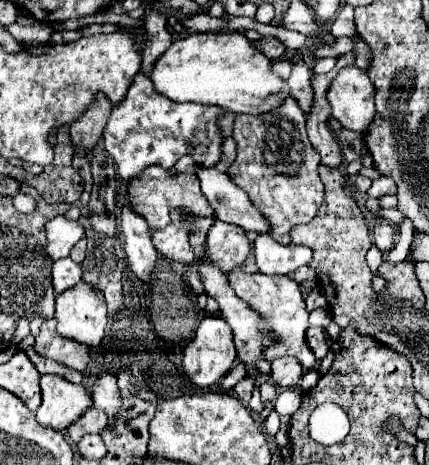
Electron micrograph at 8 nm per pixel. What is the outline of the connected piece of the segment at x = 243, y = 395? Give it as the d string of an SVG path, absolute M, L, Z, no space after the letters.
M246 375L244 379L240 379L240 381L236 383L236 387L234 387L236 395L238 395L238 397L240 397L240 401L244 401L244 403L248 403L248 401L250 401L252 389L254 389L254 377L252 377L252 375Z

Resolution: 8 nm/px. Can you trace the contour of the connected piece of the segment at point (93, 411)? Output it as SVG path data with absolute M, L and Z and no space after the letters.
M90 407L68 427L68 435L74 443L78 443L84 433L100 433L100 429L104 429L106 423L108 423L108 415L104 415L104 411L96 407Z

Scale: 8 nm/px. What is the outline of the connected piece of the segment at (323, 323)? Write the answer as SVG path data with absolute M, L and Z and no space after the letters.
M314 309L310 313L310 325L320 325L320 327L328 327L328 323L332 321L332 315L324 309Z

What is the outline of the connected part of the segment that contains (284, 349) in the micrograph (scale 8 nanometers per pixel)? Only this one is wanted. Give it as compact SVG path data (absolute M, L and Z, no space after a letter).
M242 265L234 267L228 273L228 279L230 279L232 289L238 293L238 297L246 299L248 305L256 307L264 317L272 317L272 319L266 319L266 325L262 325L262 329L274 331L276 337L278 337L278 343L274 343L268 349L266 359L272 361L272 359L282 357L282 355L292 355L304 365L304 369L314 367L316 357L308 349L306 339L304 339L304 333L306 333L306 327L308 327L308 311L304 309L304 299L302 299L300 285L296 281L292 281L290 277L266 277L262 273L244 273Z

